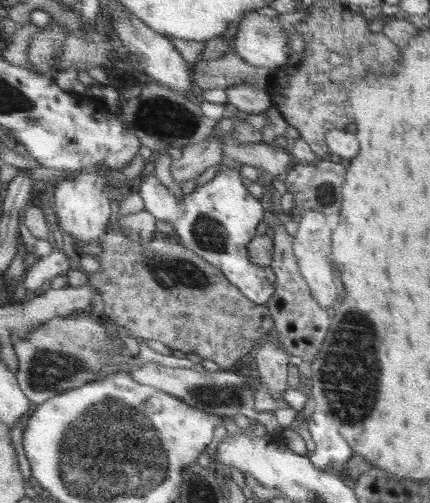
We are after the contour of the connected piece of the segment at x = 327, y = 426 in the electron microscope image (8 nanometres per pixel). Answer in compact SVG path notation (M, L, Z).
M315 410L306 426L316 445L315 450L308 454L316 468L329 470L333 464L345 463L353 455L349 442L338 432L338 421L329 414Z

